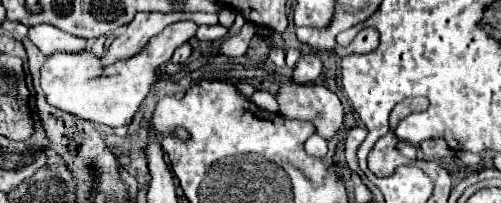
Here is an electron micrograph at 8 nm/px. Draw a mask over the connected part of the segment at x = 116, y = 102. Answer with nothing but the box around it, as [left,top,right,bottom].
[40,21,198,127]

